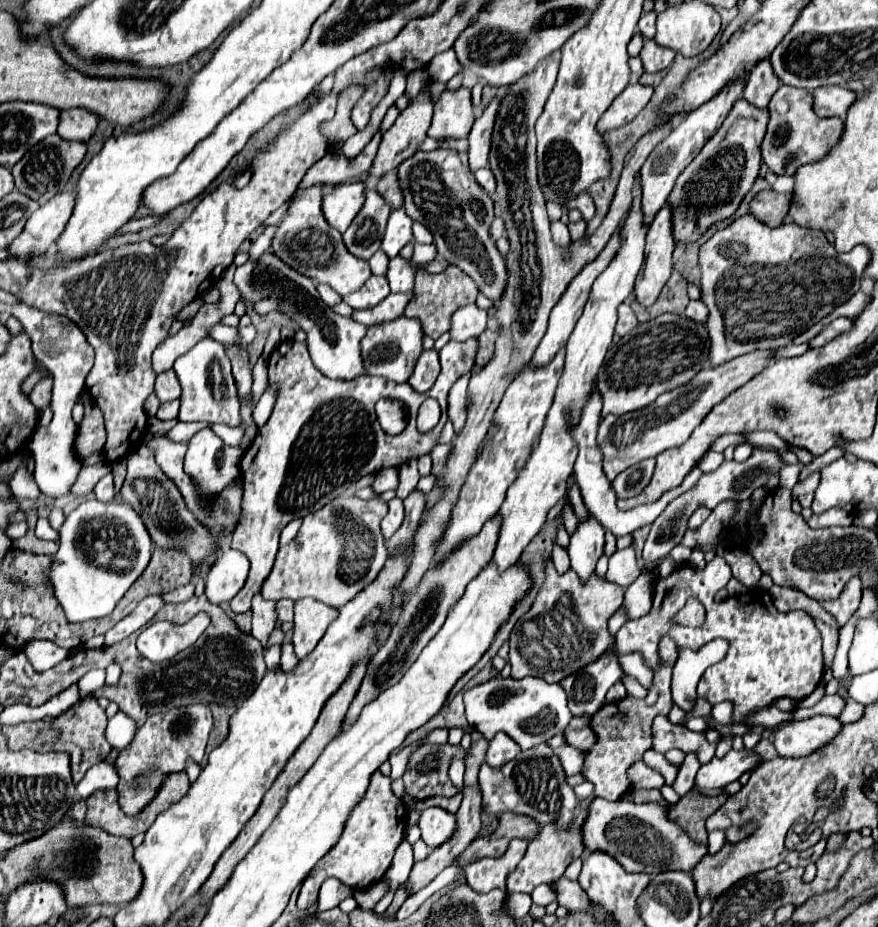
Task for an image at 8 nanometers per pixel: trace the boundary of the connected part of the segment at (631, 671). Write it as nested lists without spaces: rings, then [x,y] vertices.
[[[629,653],[629,655],[623,655],[623,657],[617,655],[617,659],[619,659],[619,663],[621,663],[621,667],[623,667],[623,671],[625,671],[627,675],[635,677],[635,679],[645,687],[645,689],[651,687],[653,671],[645,667],[643,659],[641,659],[637,653]]]

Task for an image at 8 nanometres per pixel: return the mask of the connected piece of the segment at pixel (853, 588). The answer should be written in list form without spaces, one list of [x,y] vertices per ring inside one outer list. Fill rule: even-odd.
[[[853,577],[849,581],[849,585],[845,587],[845,593],[839,599],[830,600],[835,601],[835,607],[837,607],[835,611],[832,611],[830,603],[826,603],[827,601],[823,601],[822,606],[834,617],[838,617],[838,623],[843,627],[859,607],[859,601],[861,601],[861,579]]]

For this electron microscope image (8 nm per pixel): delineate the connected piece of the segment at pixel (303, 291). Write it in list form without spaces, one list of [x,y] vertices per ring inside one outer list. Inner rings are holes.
[[[271,249],[265,251],[259,261],[249,257],[247,263],[237,267],[233,283],[237,285],[243,301],[247,301],[247,303],[255,303],[265,297],[279,299],[281,311],[285,315],[289,315],[291,321],[295,321],[301,329],[307,331],[307,347],[309,347],[311,359],[323,375],[327,375],[331,379],[353,379],[357,375],[365,373],[359,341],[365,337],[367,327],[363,323],[353,321],[351,317],[343,317],[343,315],[335,313],[333,309],[329,309],[319,299],[315,281],[307,279],[305,275],[299,275],[293,267],[287,267],[287,263],[283,263],[279,257],[275,257],[275,253]]]

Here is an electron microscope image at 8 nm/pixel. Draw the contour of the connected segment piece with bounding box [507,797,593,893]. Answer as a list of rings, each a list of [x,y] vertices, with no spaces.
[[[593,797],[585,799],[583,803],[579,803],[579,817],[575,817],[575,821],[573,821],[573,825],[571,825],[569,829],[557,831],[555,825],[551,825],[551,827],[549,827],[549,825],[541,827],[539,835],[529,843],[523,861],[519,863],[519,867],[515,869],[515,873],[511,873],[511,877],[507,879],[507,889],[509,889],[511,893],[513,893],[513,891],[531,893],[537,885],[541,885],[541,883],[551,883],[551,881],[559,879],[559,875],[565,873],[567,865],[569,865],[571,861],[575,861],[577,857],[581,857],[581,853],[583,853],[583,849],[585,849],[585,847],[583,847],[583,841],[581,841],[581,833],[579,833],[581,823],[583,823],[583,819],[585,819],[585,813],[583,813],[585,807],[583,807],[583,805],[587,805],[587,801],[591,801],[591,799],[593,799]]]

